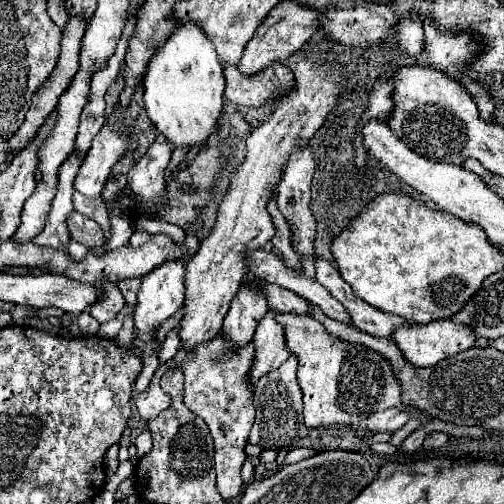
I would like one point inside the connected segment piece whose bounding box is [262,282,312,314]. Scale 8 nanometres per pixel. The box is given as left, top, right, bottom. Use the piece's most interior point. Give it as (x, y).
(281, 300)

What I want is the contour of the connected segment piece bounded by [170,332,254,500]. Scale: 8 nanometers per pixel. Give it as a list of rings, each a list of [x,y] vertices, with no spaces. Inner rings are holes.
[[[220,332],[214,340],[206,344],[198,344],[194,352],[186,352],[184,348],[170,360],[170,366],[180,364],[184,370],[184,404],[188,410],[198,414],[210,428],[214,438],[214,462],[218,472],[218,492],[224,500],[236,498],[242,492],[240,468],[246,460],[244,446],[248,444],[250,428],[254,424],[254,404],[252,392],[254,384],[250,382],[250,364],[254,364],[254,342],[230,350],[230,344]],[[222,358],[220,362],[214,362]]]

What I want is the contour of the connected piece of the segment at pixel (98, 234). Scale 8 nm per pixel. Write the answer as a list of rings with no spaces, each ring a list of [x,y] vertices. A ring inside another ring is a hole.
[[[80,212],[70,214],[68,228],[70,228],[70,238],[76,242],[82,242],[86,248],[96,248],[96,246],[104,244],[102,228],[94,220],[82,216]]]

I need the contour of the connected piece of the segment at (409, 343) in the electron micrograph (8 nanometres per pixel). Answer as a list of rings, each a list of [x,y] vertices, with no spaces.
[[[436,320],[430,324],[404,324],[402,328],[398,328],[398,332],[394,332],[394,340],[398,344],[398,348],[402,350],[404,358],[418,366],[418,368],[426,368],[426,366],[434,366],[444,358],[450,358],[458,352],[470,350],[476,344],[476,334],[470,326],[458,324],[454,320]]]

